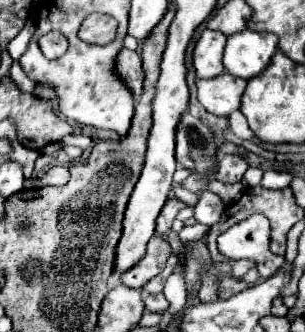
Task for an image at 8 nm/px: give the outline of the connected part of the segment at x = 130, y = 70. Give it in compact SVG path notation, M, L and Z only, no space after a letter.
M123 49L117 57L117 69L119 69L119 75L127 81L129 89L135 91L135 99L139 99L139 93L143 91L143 79L145 79L145 73L141 67L141 55L137 51Z

